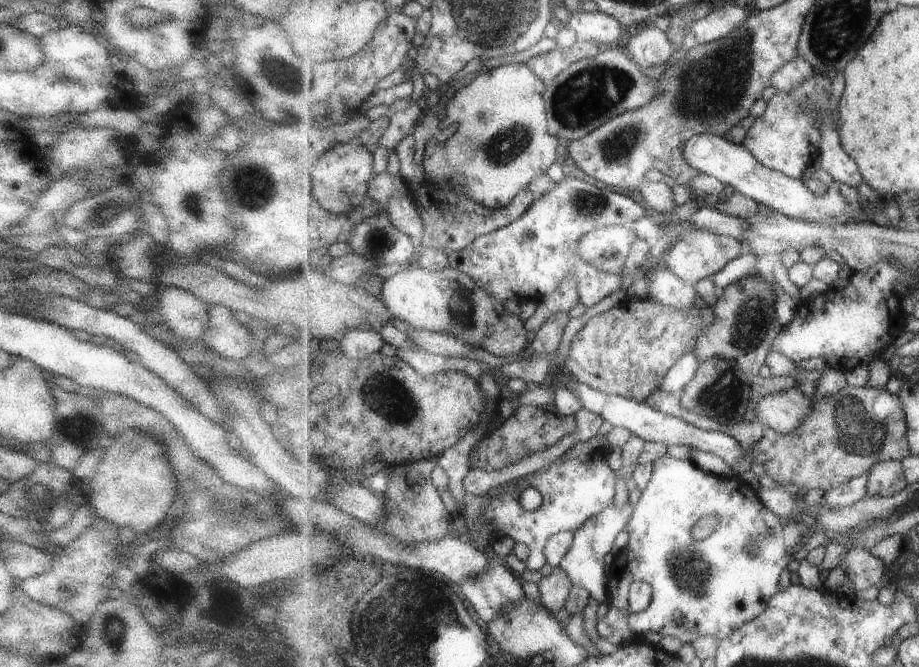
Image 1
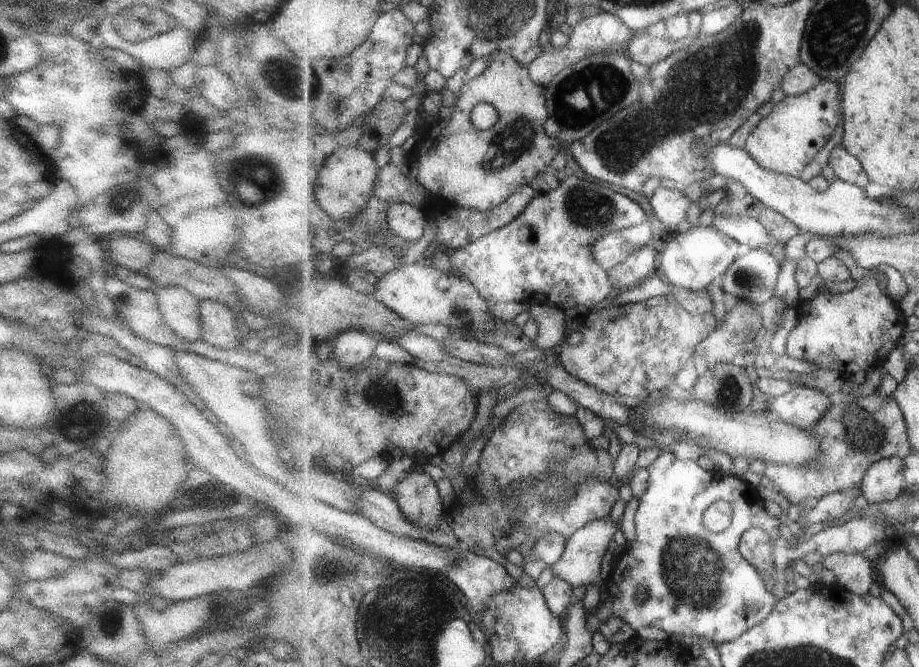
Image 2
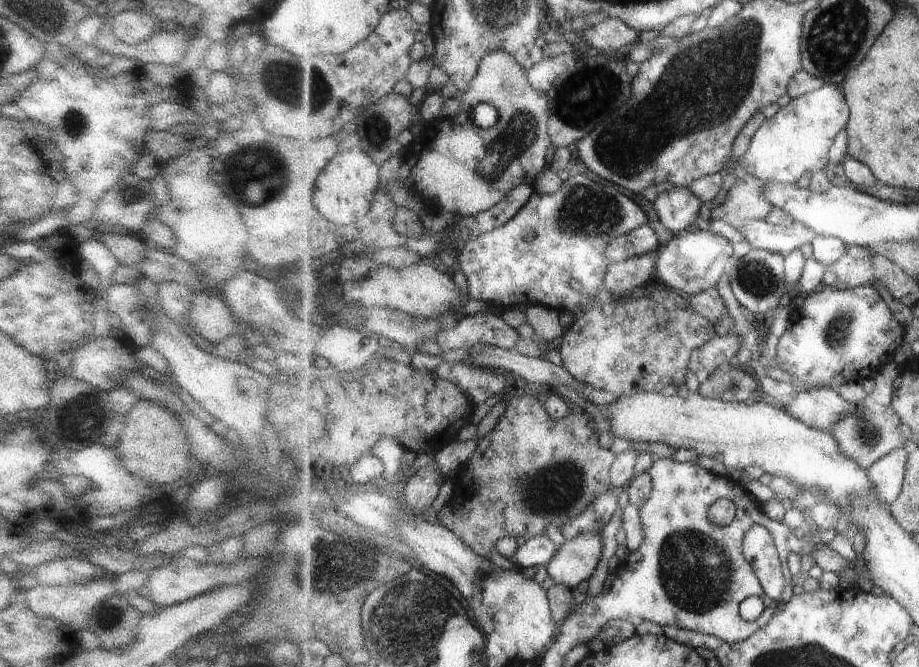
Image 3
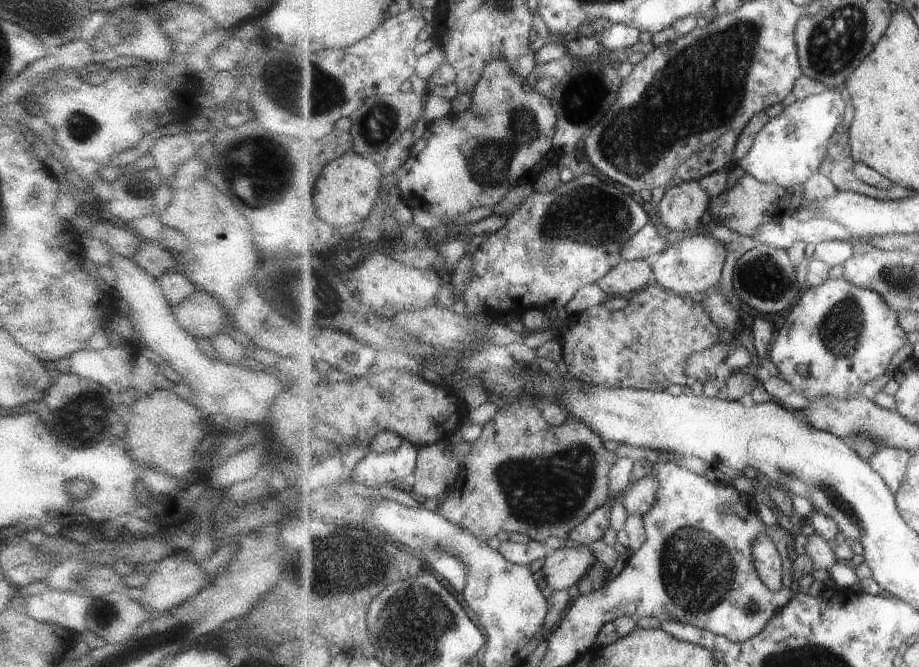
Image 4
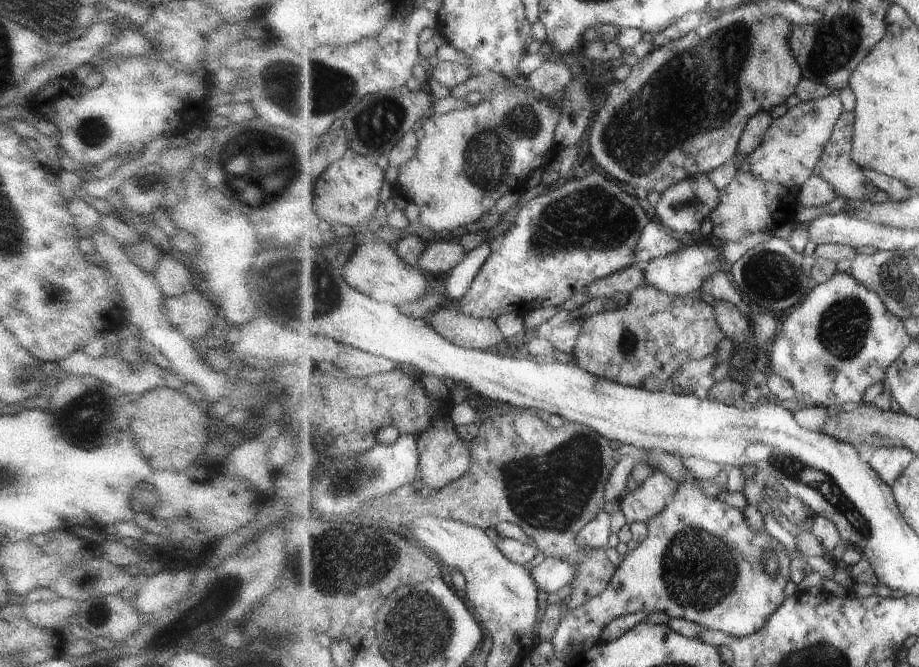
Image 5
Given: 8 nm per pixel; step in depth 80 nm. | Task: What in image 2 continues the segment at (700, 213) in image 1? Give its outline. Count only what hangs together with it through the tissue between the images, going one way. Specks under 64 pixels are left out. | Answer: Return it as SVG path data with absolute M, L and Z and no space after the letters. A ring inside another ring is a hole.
M714 215L712 226L751 249L776 248L779 240L755 217Z

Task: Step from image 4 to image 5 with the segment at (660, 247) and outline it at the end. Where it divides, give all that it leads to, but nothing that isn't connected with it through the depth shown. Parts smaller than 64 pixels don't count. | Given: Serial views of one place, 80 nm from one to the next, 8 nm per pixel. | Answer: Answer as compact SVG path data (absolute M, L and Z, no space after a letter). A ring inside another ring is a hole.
M650 222L643 231L638 242L638 250L634 253L636 262L650 262L654 258L664 257L672 252L679 252L684 247L683 243L667 234L663 227Z

